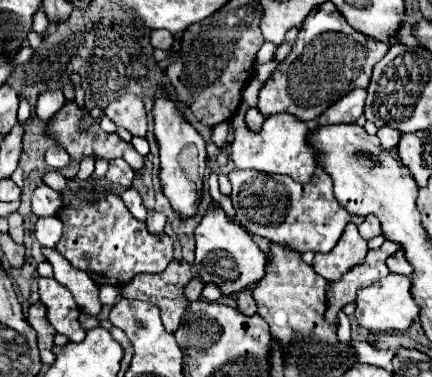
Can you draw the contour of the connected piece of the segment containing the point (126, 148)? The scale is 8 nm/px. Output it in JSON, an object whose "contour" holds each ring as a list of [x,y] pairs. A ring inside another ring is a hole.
{"contour":[[[66,100],[64,106],[62,106],[62,110],[56,112],[56,114],[46,122],[46,136],[52,138],[58,146],[64,146],[64,150],[68,150],[68,146],[70,146],[68,152],[70,152],[70,156],[72,156],[74,160],[78,160],[78,162],[80,162],[82,158],[86,158],[86,156],[90,156],[90,158],[94,158],[94,160],[98,160],[98,158],[104,158],[104,160],[124,158],[124,160],[130,164],[132,170],[142,170],[142,168],[144,168],[144,156],[134,150],[132,142],[124,142],[118,134],[106,134],[106,132],[100,128],[98,122],[94,122],[94,124],[88,126],[86,130],[80,128],[82,118],[84,118],[86,112],[88,112],[86,106],[80,108],[80,106],[76,104],[76,100]]]}

